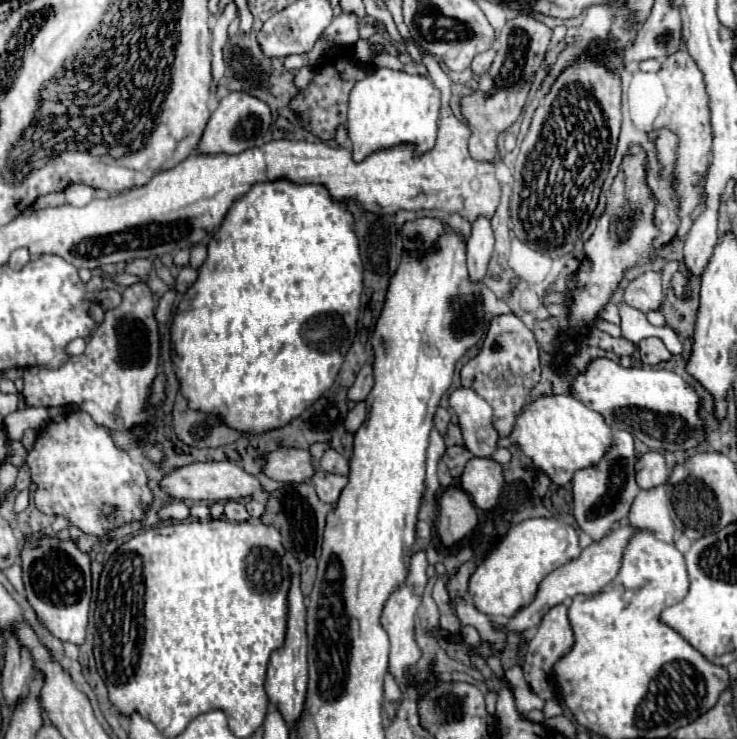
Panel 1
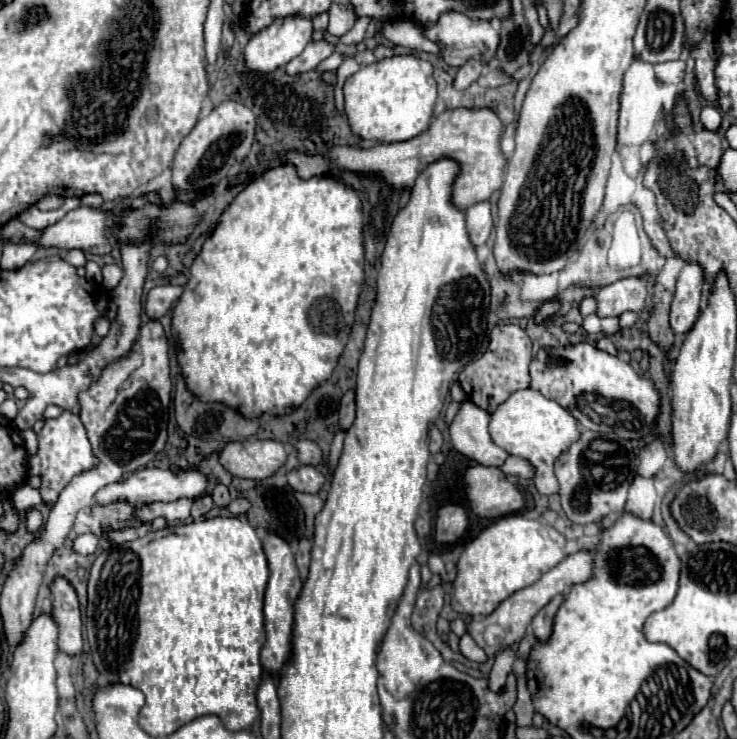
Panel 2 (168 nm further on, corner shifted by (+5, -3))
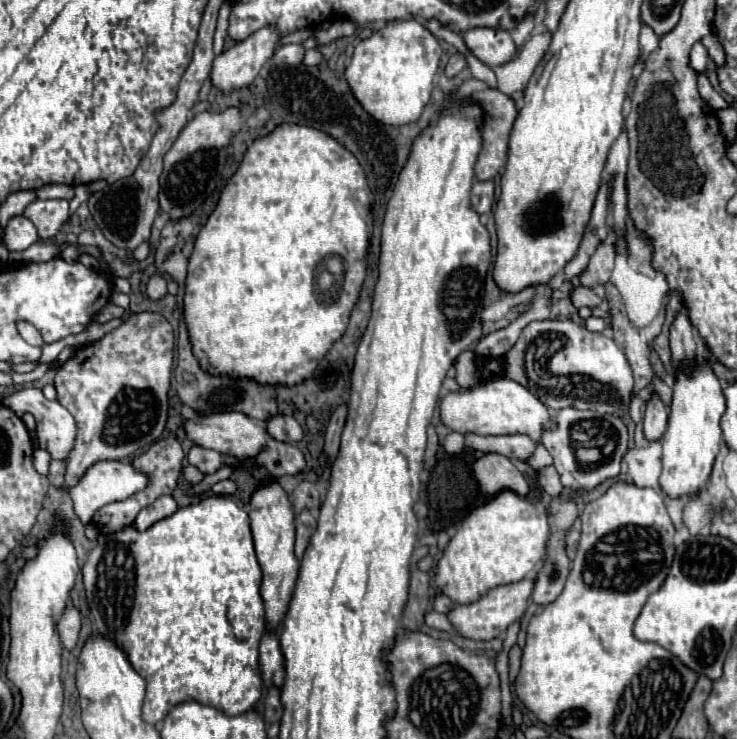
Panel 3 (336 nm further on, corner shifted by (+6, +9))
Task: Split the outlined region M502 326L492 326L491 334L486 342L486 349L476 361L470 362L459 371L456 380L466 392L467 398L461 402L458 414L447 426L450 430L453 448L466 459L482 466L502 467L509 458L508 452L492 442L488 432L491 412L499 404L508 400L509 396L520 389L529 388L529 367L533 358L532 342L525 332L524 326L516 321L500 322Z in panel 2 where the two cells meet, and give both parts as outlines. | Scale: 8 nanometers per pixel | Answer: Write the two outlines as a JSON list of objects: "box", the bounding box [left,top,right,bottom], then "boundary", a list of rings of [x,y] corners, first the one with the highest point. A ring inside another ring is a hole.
[{"box":[456,321,533,412],"boundary":[[[516,321],[500,322],[502,326],[492,326],[491,334],[486,342],[486,349],[476,361],[470,362],[459,371],[456,380],[466,392],[468,400],[476,406],[494,412],[499,404],[508,400],[509,396],[520,389],[529,388],[529,367],[533,358],[532,342],[525,332],[524,326]]]},{"box":[447,399,509,467],"boundary":[[[465,399],[459,406],[458,414],[456,414],[452,423],[447,426],[450,430],[450,438],[452,438],[453,448],[460,452],[466,459],[474,464],[481,464],[482,466],[502,467],[505,460],[509,458],[508,452],[503,448],[499,448],[492,442],[488,432],[491,413],[476,406],[471,400]]]}]

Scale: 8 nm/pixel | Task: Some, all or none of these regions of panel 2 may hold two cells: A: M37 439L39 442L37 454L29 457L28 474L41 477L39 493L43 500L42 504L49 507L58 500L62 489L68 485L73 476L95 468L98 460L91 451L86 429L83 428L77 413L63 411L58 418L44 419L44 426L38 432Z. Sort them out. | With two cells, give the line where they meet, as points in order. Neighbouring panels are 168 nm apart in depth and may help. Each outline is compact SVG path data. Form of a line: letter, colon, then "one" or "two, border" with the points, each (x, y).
A: one

